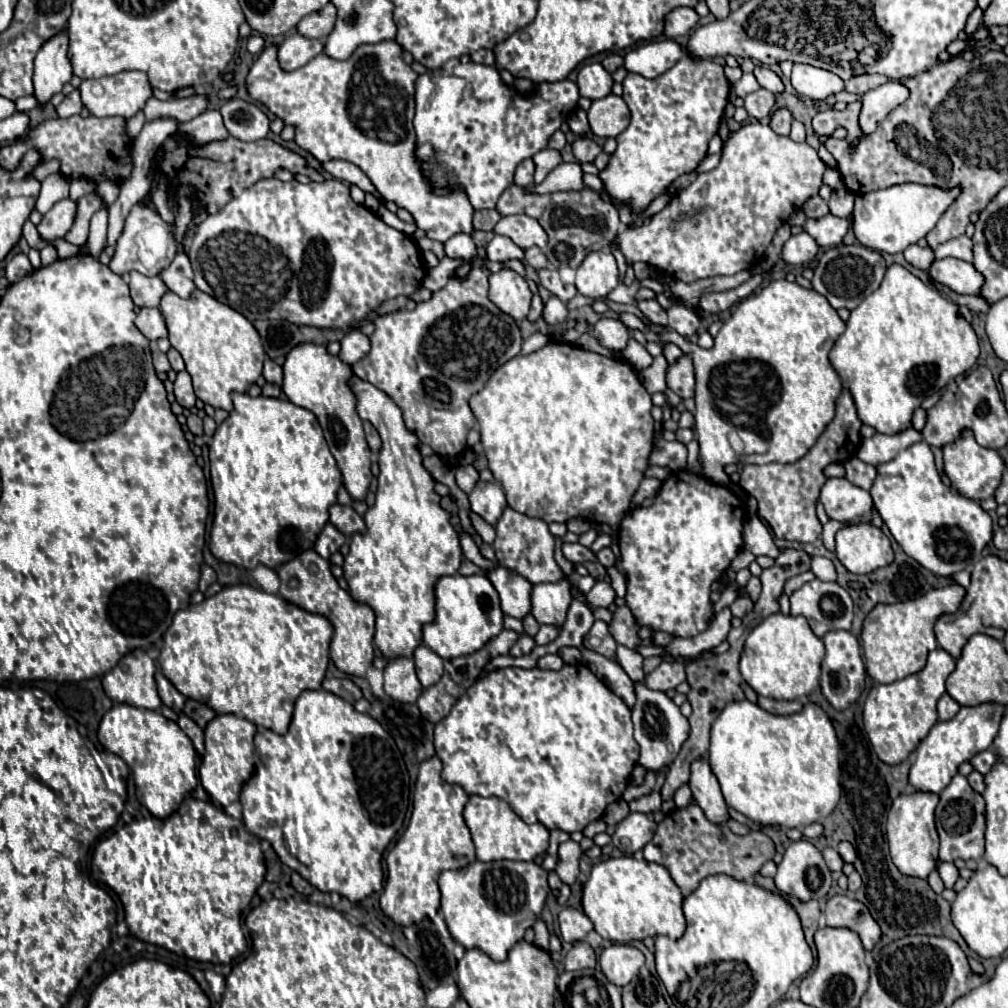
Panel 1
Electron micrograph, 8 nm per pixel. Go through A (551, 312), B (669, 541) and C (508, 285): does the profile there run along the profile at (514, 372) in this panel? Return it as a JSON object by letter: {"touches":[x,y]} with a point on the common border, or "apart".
{"A":"apart","B":{"touches":[622,520]},"C":"apart"}

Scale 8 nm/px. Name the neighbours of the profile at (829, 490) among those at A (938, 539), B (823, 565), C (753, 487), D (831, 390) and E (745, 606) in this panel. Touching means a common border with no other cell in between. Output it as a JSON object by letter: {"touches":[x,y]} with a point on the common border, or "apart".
{"A":{"touches":[871,497]},"B":"apart","C":{"touches":[821,488]},"D":"apart","E":"apart"}

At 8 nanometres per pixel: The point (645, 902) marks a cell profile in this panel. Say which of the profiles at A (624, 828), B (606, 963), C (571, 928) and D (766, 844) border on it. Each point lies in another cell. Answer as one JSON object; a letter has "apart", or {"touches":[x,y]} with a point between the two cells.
{"A":{"touches":[628,854]},"B":{"touches":[621,942]},"C":{"touches":[588,918]},"D":{"touches":[666,870]}}

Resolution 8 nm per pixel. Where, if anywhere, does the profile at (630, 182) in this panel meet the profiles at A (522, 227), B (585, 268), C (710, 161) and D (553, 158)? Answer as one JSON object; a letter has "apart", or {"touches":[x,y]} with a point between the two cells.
{"A":"apart","B":"apart","C":{"touches":[700,162]},"D":"apart"}

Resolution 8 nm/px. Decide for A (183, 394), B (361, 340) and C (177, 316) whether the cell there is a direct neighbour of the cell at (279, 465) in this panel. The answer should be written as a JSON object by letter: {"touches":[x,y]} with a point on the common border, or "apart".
{"A":"apart","B":"apart","C":{"touches":[231,398]}}

